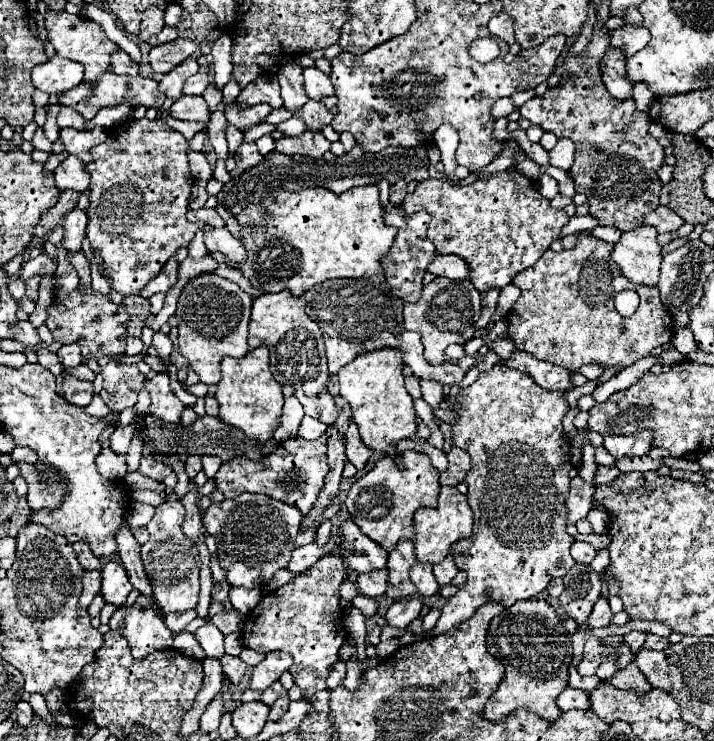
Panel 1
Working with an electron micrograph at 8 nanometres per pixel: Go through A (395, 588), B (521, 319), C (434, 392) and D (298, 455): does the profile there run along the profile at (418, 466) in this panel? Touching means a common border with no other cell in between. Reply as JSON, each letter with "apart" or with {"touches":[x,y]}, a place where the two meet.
{"A":{"touches":[398,542]},"B":"apart","C":"apart","D":"apart"}

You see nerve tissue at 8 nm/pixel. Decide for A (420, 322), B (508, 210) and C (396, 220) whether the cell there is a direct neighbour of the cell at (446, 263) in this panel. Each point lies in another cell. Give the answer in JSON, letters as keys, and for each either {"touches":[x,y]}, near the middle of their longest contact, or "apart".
{"A":{"touches":[453,279]},"B":{"touches":[461,258]},"C":{"touches":[430,262]}}

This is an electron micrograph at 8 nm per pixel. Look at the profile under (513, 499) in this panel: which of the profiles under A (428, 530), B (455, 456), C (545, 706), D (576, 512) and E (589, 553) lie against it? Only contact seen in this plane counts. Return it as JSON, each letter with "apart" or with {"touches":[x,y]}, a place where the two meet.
{"A":{"touches":[472,526]},"B":{"touches":[469,458]},"C":{"touches":[520,600]},"D":{"touches":[565,503]},"E":{"touches":[570,553]}}

